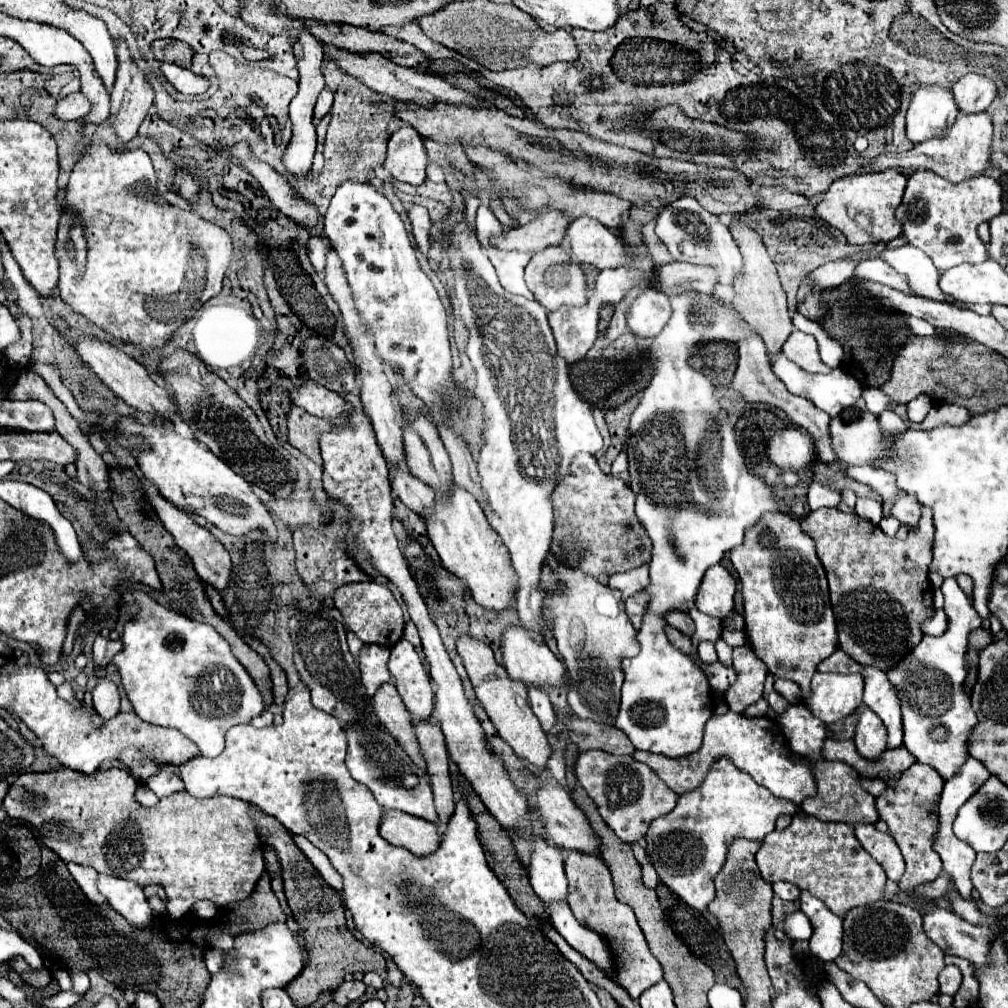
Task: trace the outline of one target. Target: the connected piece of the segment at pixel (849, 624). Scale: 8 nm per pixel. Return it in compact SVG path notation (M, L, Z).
M922 504L922 524L912 528L906 540L898 540L896 536L890 538L872 522L860 518L858 514L840 512L838 508L818 508L810 512L800 526L816 542L816 554L828 576L840 648L860 664L888 670L922 640L924 634L920 632L920 622L932 614L932 584L928 580L928 566L932 562L934 524L930 508Z

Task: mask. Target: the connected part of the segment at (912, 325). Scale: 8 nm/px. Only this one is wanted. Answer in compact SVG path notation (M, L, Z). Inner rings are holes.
M906 314L906 326L914 332L914 334L928 334L928 336L936 336L936 328L932 324L928 324L926 320L914 318L910 314Z

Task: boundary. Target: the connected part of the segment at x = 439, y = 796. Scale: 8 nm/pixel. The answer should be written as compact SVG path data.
M430 720L412 722L418 744L422 746L422 756L426 760L426 774L434 790L434 804L440 820L446 824L454 814L454 786L448 772L448 752L444 744L444 734L438 724Z

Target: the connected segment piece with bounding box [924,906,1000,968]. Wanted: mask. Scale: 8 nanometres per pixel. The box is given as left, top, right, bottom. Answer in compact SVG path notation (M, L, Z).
M932 906L924 914L924 932L934 944L944 950L944 954L962 956L970 960L976 968L980 968L988 962L986 954L990 950L992 936L996 936L1000 928L978 928L968 924L966 920L960 920L946 908Z

